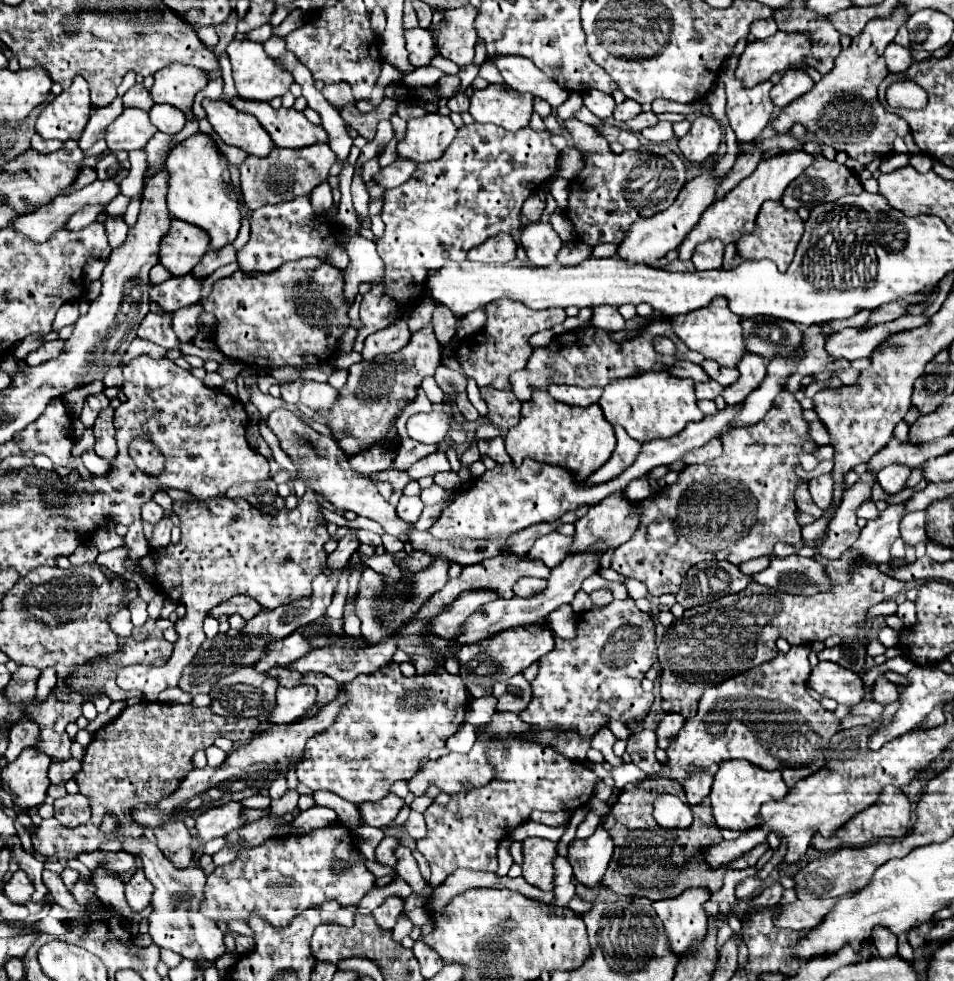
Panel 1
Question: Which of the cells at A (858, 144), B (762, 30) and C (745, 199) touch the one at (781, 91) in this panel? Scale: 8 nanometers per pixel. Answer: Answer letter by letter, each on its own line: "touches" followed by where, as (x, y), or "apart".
A: touches (799, 96)
B: apart
C: apart

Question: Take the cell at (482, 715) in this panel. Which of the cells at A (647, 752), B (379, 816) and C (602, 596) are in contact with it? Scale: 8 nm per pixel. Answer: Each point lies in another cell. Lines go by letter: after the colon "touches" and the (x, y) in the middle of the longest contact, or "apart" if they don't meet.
A: apart
B: apart
C: apart

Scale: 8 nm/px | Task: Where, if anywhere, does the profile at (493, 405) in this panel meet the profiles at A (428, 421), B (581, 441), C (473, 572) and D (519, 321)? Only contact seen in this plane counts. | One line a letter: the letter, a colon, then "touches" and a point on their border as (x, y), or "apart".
A: apart
B: touches (518, 421)
C: apart
D: touches (494, 388)

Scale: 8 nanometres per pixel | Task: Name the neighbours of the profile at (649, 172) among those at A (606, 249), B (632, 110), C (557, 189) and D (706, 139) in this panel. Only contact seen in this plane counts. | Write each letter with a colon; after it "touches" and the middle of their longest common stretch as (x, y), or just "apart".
A: touches (606, 242)
B: apart
C: touches (568, 195)
D: touches (681, 155)

